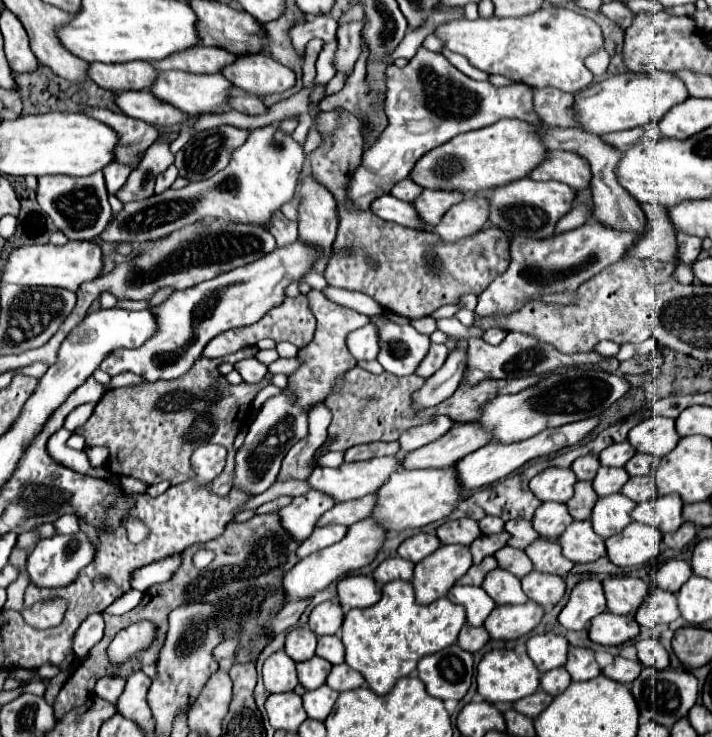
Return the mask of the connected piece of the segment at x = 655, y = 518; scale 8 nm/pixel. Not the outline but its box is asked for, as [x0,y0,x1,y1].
[631,493,683,533]

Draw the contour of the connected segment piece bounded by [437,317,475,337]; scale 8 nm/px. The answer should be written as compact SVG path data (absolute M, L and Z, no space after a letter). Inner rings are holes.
M455 317L451 319L439 319L437 329L443 331L447 337L465 337L465 331L475 331L473 327L463 327Z

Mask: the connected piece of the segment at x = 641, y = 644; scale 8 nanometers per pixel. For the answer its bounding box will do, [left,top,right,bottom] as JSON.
[637,639,669,669]

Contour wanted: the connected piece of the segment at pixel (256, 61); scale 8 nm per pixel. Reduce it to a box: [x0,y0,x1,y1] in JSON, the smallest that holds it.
[221,53,295,95]

